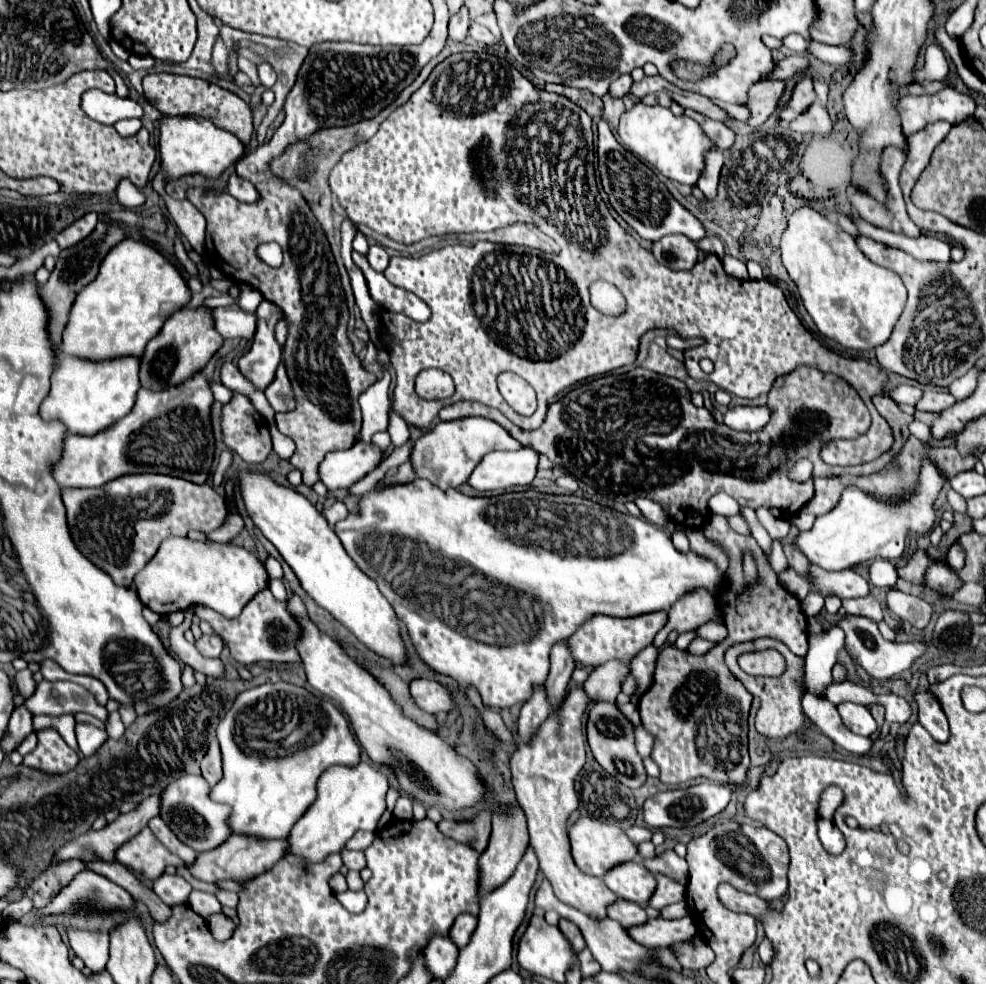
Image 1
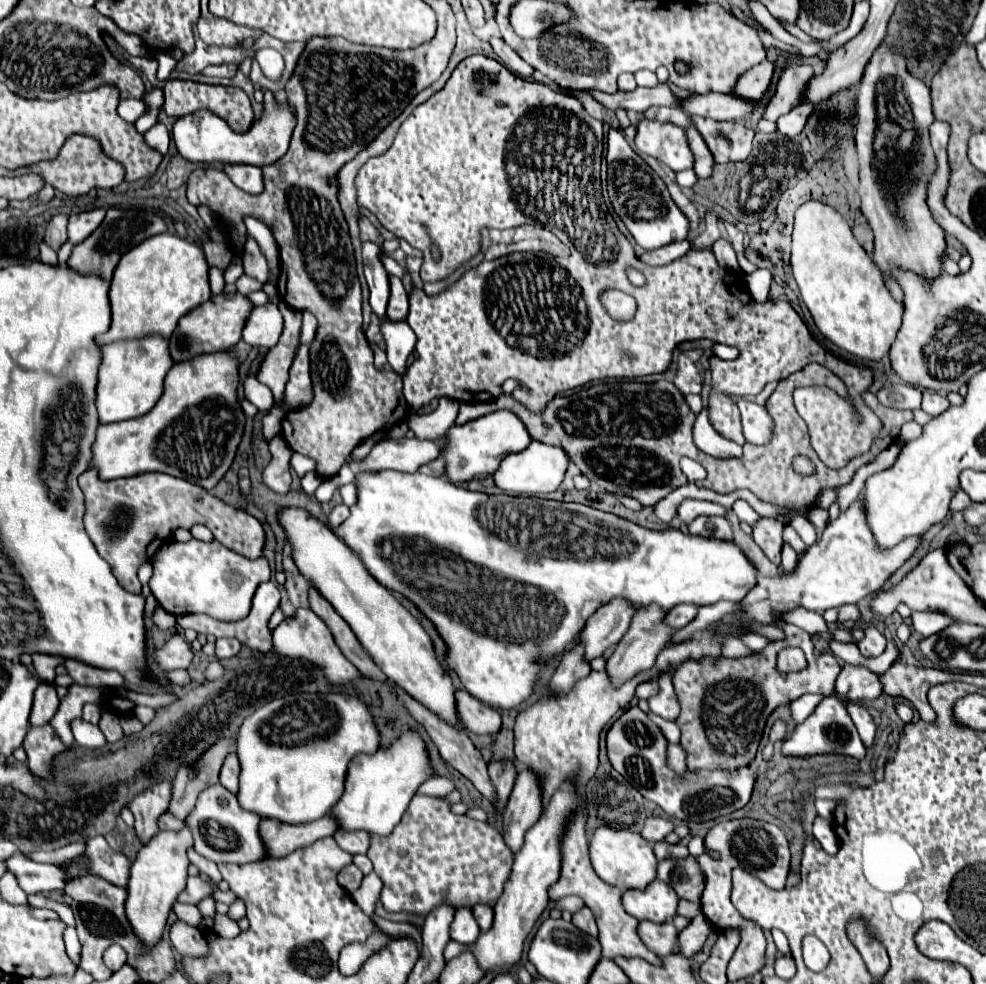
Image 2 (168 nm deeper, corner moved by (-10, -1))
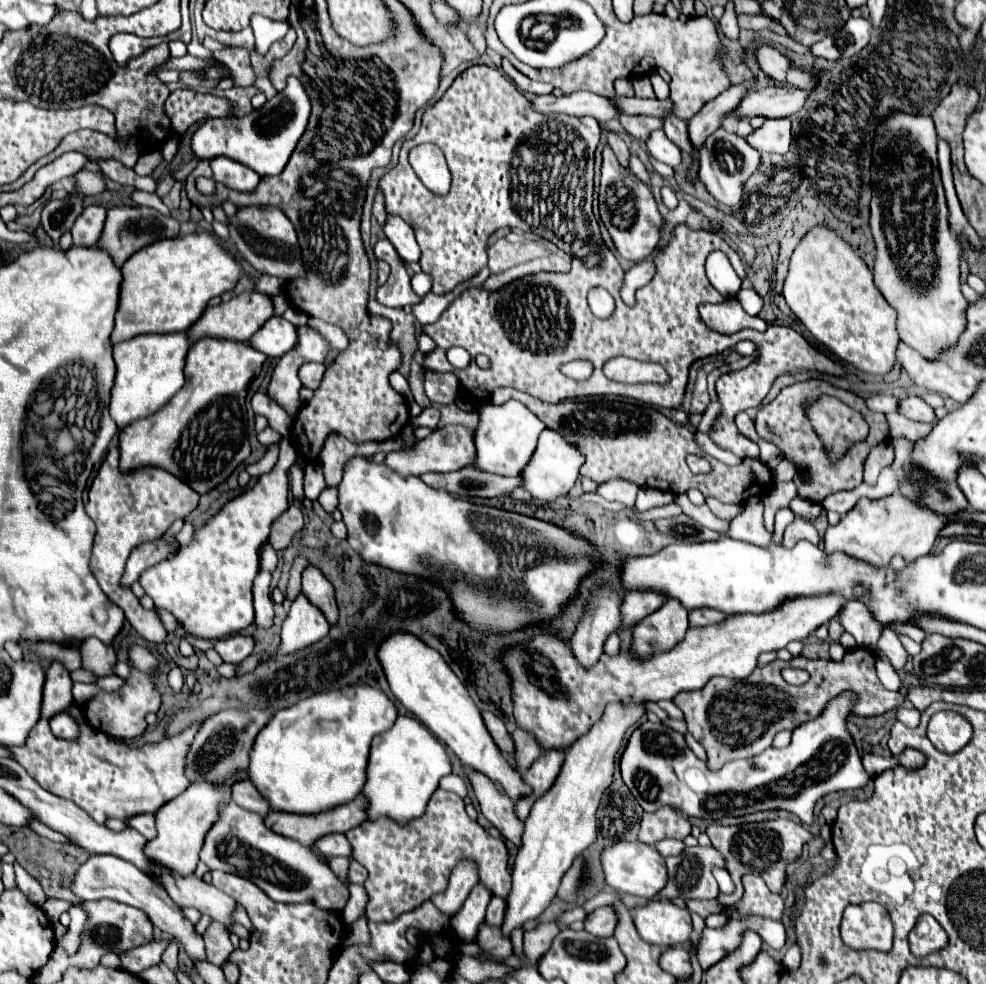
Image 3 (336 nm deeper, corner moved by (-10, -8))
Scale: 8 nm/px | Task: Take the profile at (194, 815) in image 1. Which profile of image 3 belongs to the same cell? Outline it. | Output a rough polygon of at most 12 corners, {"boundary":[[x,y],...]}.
{"boundary":[[234,802],[206,834],[210,870],[284,904],[342,912],[348,886],[310,846]]}

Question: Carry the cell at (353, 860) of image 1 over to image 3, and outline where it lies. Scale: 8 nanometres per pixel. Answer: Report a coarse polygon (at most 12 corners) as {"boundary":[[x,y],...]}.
{"boundary":[[356,860],[350,862],[348,882],[362,884],[368,872]]}

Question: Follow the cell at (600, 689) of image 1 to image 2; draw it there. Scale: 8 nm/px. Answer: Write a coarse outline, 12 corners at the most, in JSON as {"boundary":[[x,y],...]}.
{"boundary":[[658,605],[638,609],[606,661],[614,687],[650,671],[674,629]]}

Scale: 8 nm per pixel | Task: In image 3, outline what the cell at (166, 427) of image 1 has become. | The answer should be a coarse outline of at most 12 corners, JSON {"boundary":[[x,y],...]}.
{"boundary":[[194,342],[186,384],[120,432],[120,468],[206,494],[250,456],[244,400],[266,354]]}

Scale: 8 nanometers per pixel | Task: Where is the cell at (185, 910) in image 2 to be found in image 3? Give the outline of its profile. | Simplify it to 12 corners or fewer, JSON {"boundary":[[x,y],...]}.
{"boundary":[[90,856],[72,890],[124,902],[180,942],[192,962],[204,940],[180,906],[134,864]]}

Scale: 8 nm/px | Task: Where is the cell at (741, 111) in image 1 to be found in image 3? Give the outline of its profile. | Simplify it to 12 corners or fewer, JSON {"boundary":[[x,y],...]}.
{"boundary":[[657,70],[648,74],[656,97],[669,97],[669,84]]}

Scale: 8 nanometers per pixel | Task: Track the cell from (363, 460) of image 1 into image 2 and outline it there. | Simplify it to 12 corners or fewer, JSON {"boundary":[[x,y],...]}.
{"boundary":[[382,439],[358,471],[414,473],[444,439]]}

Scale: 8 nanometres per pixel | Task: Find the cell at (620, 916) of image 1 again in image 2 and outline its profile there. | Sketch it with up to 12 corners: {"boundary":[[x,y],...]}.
{"boundary":[[640,921],[638,935],[656,955],[678,953],[672,921]]}

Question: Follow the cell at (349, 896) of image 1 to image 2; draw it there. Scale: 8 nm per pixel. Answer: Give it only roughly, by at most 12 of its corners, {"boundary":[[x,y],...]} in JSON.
{"boundary":[[373,914],[378,927],[393,936],[410,935],[422,956],[420,929],[409,923],[392,922]]}

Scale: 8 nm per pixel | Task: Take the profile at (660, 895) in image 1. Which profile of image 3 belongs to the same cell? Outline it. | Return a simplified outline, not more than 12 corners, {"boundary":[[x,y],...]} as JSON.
{"boundary":[[712,846],[666,858],[662,898],[716,898],[712,868],[726,868]]}

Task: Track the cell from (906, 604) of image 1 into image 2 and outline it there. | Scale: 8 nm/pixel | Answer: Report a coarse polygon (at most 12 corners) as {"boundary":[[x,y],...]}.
{"boundary":[[914,611],[912,627],[934,635],[956,619],[942,611]]}

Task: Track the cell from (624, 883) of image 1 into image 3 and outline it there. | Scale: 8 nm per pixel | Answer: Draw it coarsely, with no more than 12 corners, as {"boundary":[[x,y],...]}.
{"boundary":[[668,900],[632,910],[638,934],[660,948],[692,940],[690,912]]}

